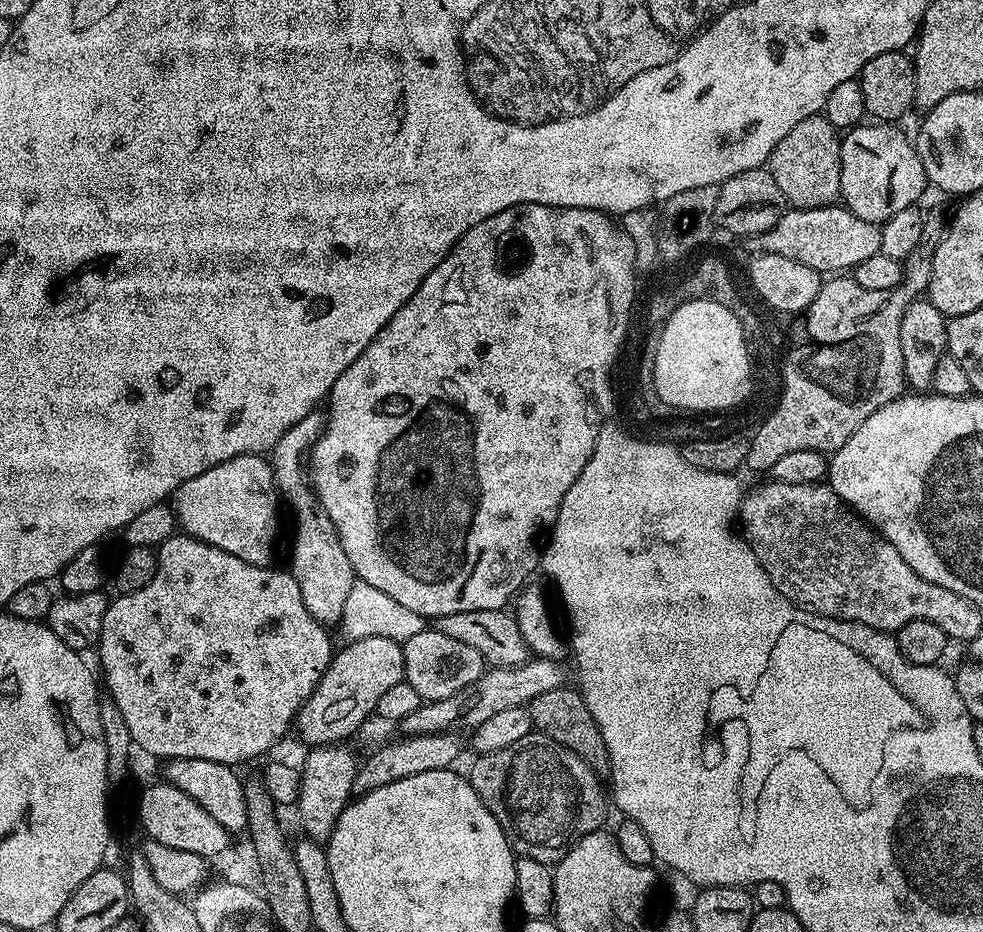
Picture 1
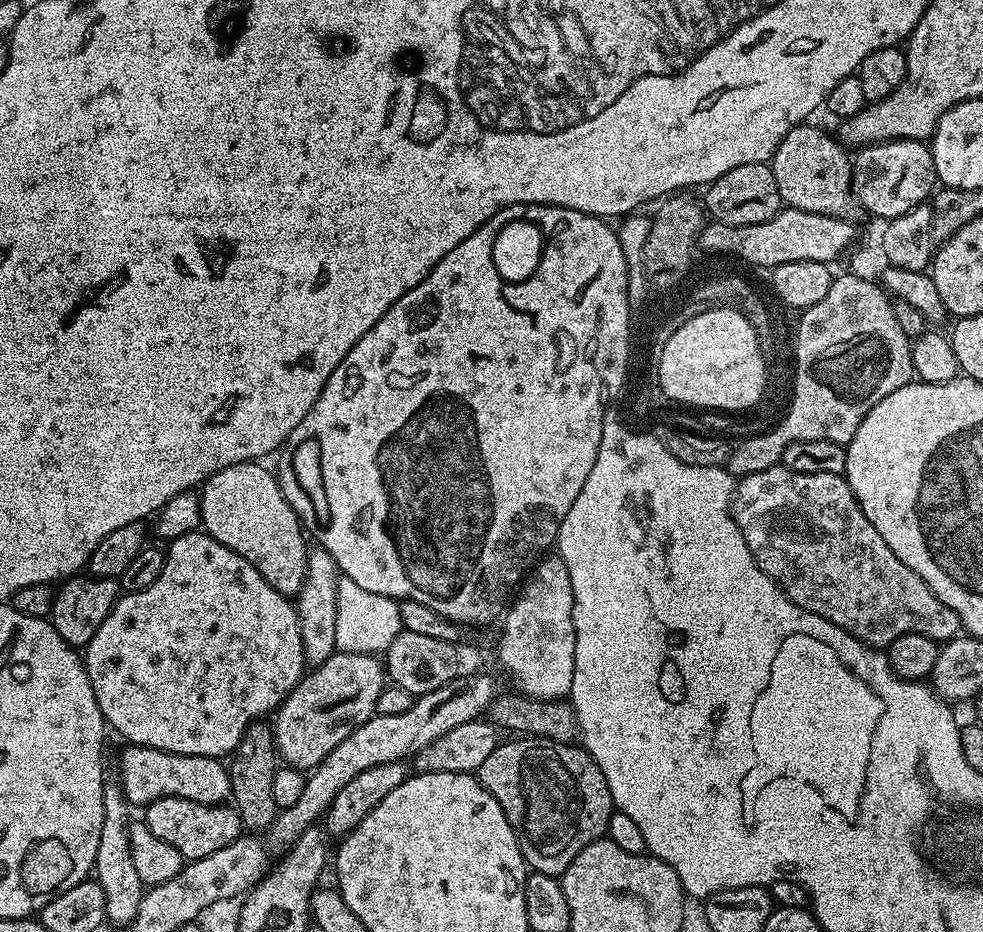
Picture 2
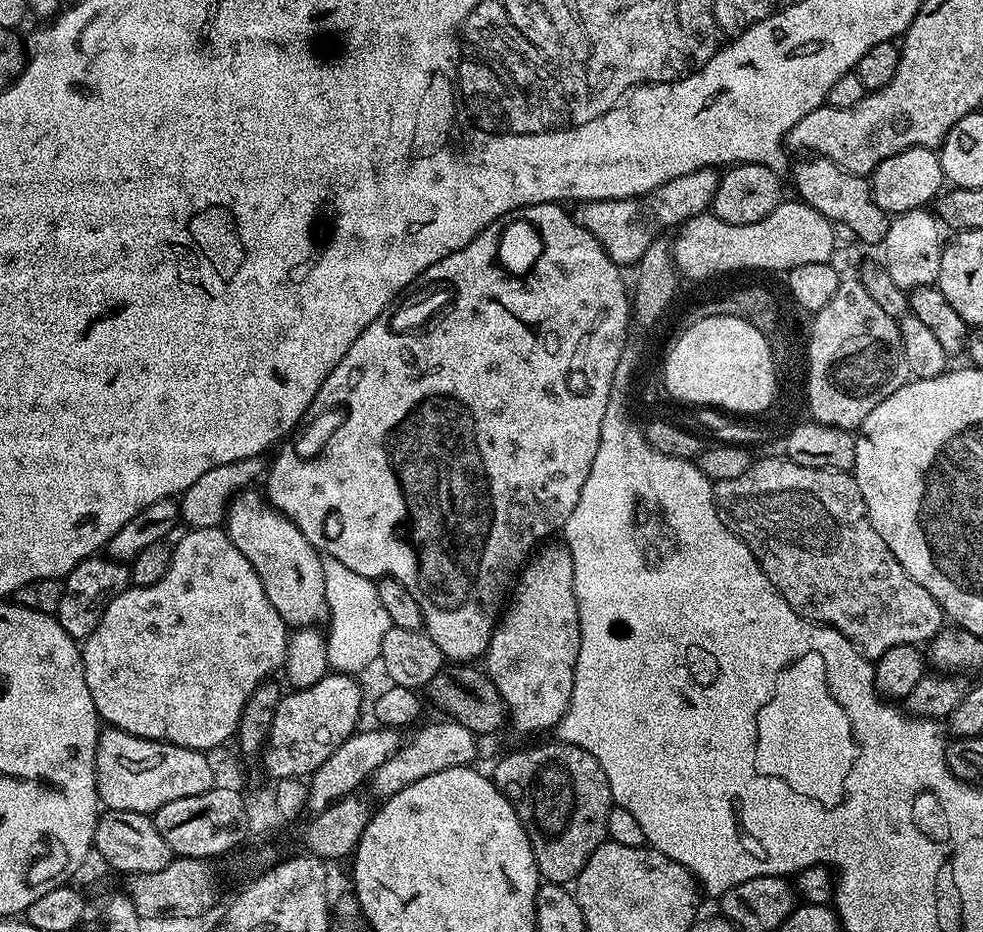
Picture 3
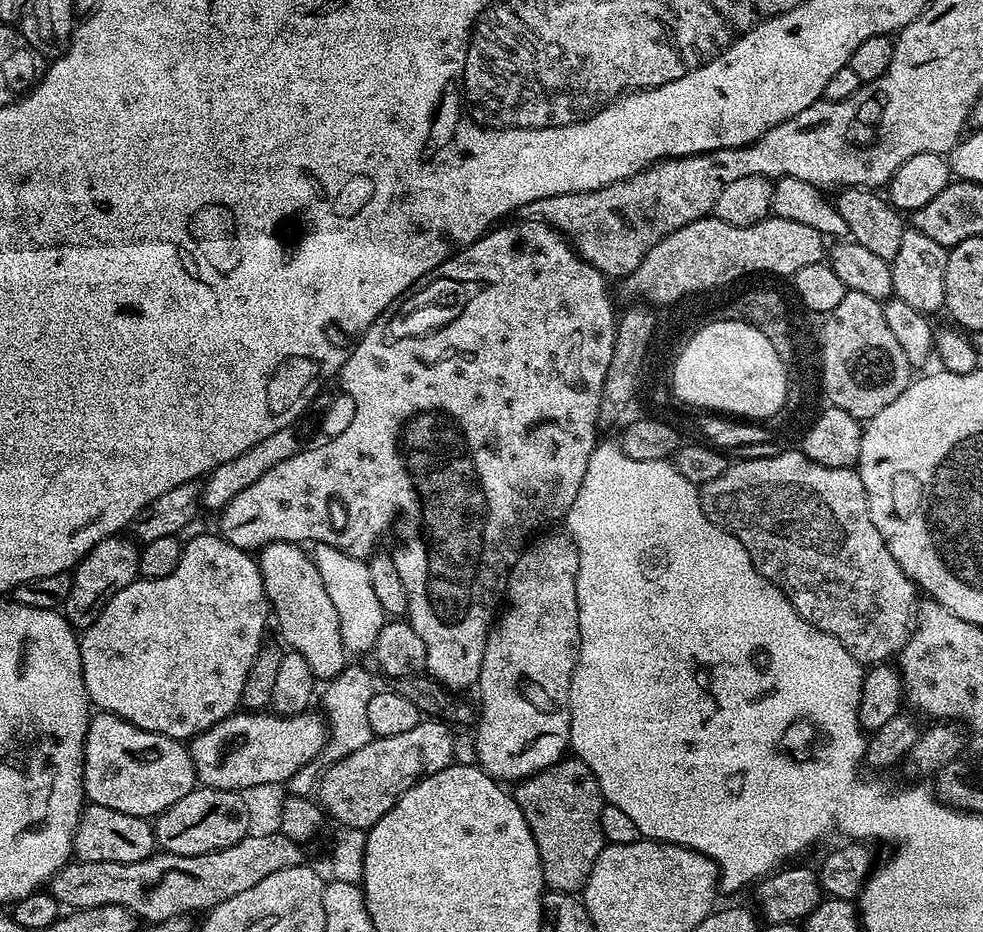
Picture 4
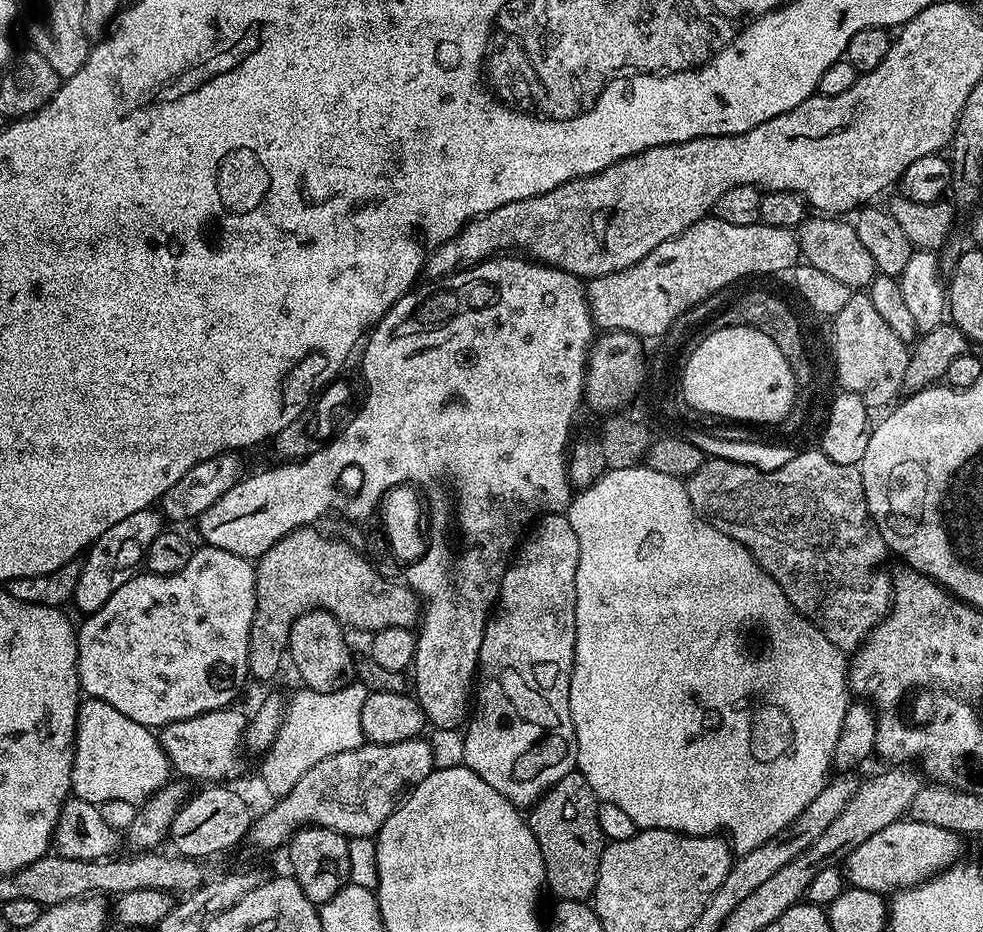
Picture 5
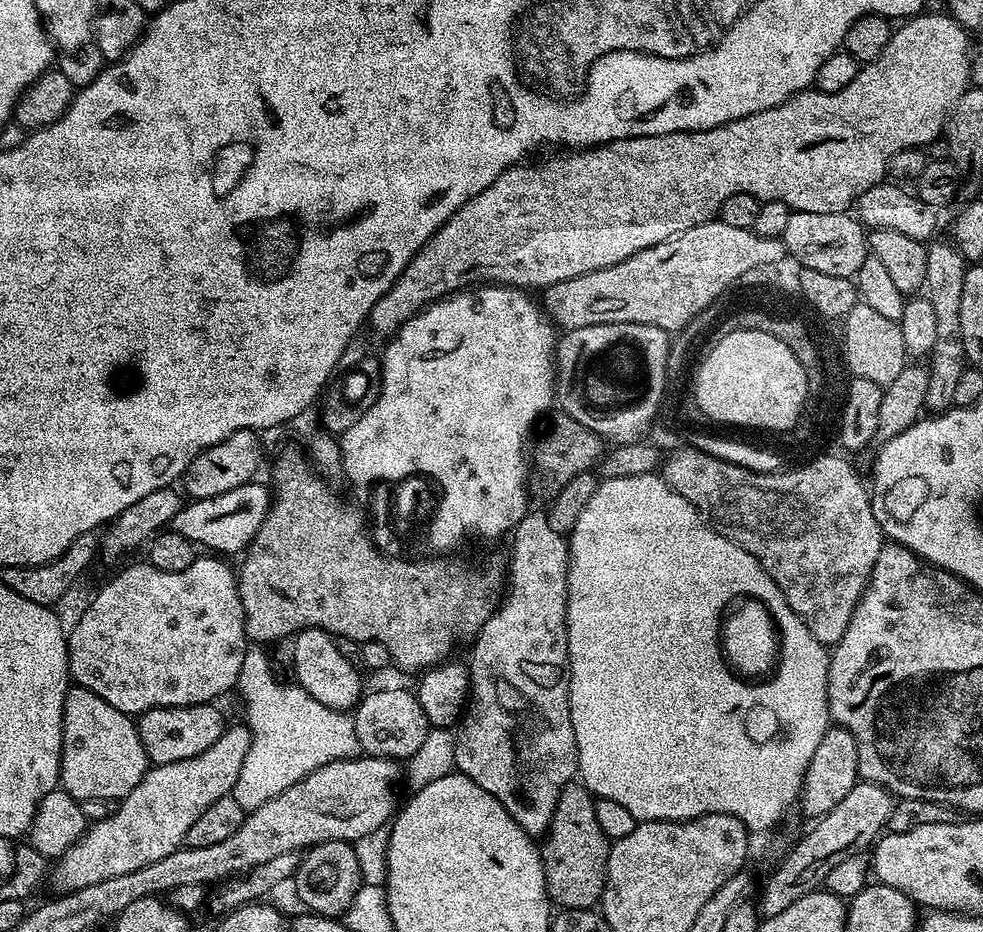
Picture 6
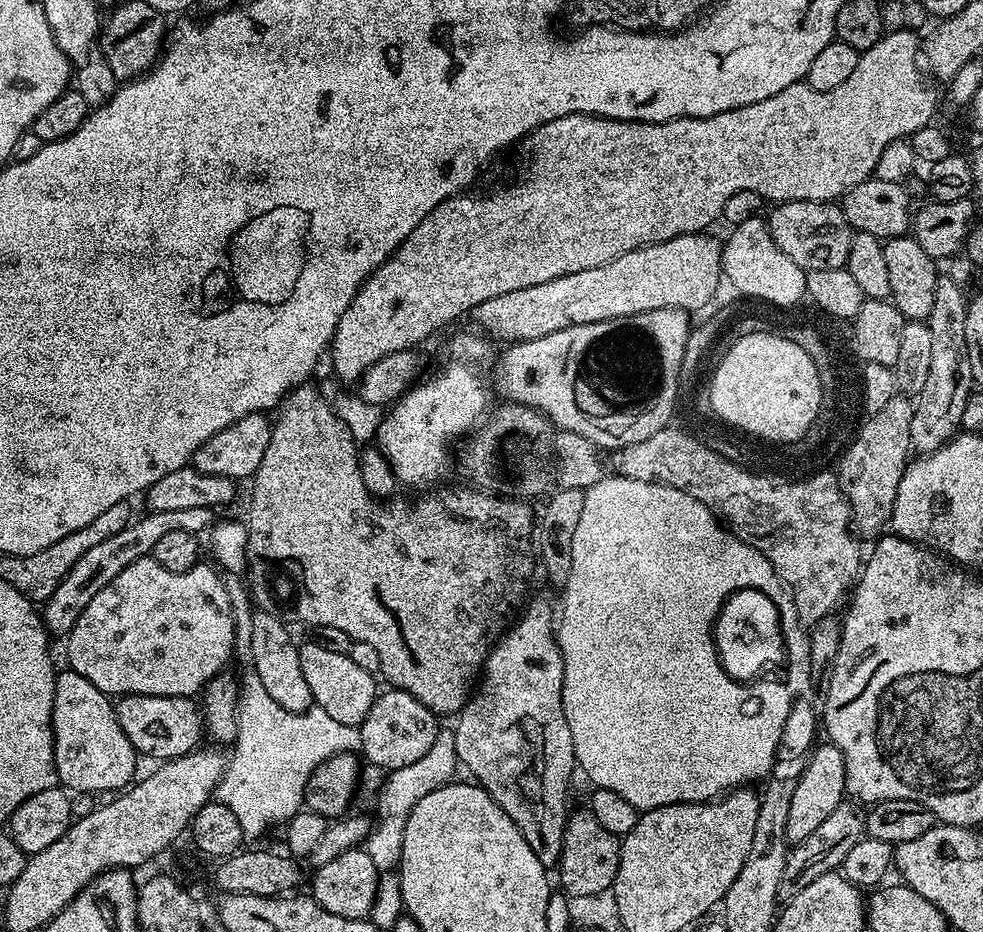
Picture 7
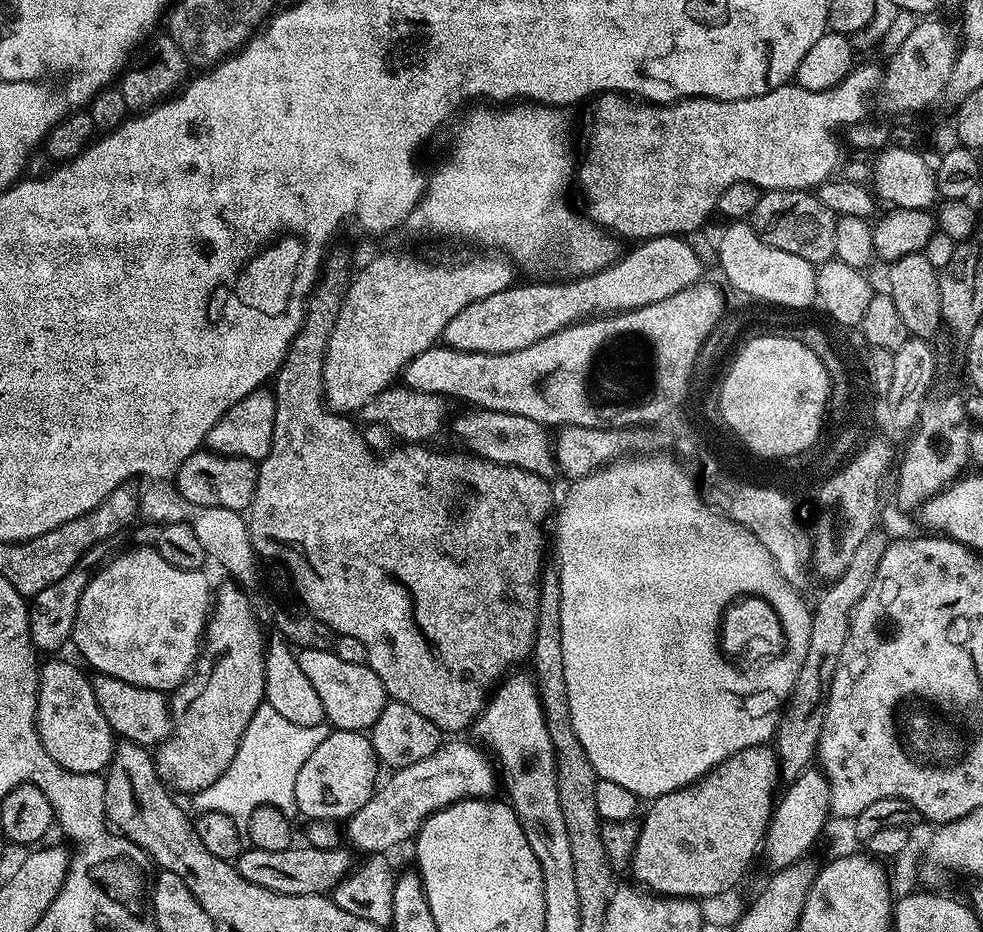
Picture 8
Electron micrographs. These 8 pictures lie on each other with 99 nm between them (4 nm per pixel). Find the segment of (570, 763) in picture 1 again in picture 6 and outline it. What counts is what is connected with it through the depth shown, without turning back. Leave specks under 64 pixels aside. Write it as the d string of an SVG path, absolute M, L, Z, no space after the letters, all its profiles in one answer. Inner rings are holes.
M573 782L565 785L561 790L557 805L554 806L554 814L548 831L539 845L548 898L553 905L560 908L595 909L600 903L600 895L604 893L610 841L602 834L602 826L598 826L598 818L594 818L595 805L596 800L583 783Z

